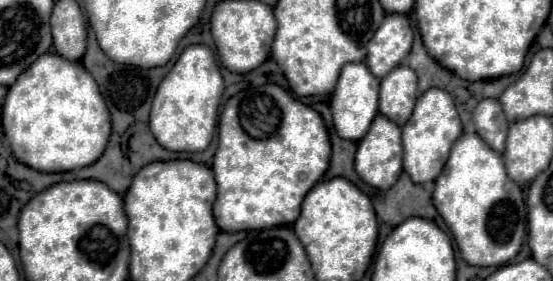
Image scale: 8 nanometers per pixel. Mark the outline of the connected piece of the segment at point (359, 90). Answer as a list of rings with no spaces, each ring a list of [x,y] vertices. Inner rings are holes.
[[[363,62],[345,64],[341,70],[337,88],[331,96],[331,112],[335,130],[345,140],[361,140],[365,132],[369,130],[369,124],[377,116],[377,92],[379,92],[379,80],[369,72],[369,68]]]

